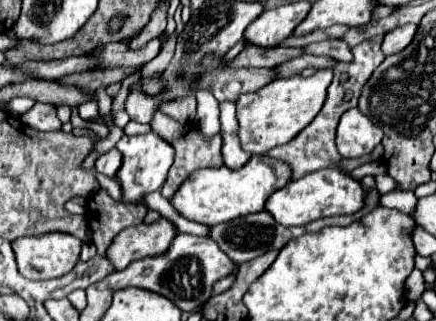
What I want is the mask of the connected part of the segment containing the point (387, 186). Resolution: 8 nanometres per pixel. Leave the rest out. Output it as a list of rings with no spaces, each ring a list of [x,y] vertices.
[[[387,173],[377,175],[374,178],[376,181],[376,189],[381,195],[393,191],[397,187],[396,181]]]

